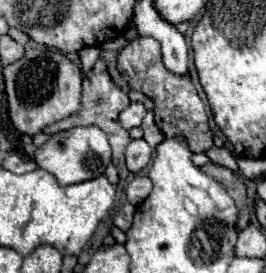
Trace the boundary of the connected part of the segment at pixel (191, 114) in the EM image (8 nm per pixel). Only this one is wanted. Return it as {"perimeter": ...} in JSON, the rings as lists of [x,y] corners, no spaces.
{"perimeter":[[[138,37],[130,41],[118,55],[118,71],[124,77],[124,81],[128,81],[130,89],[142,91],[144,95],[154,99],[156,103],[154,121],[166,137],[178,137],[178,135],[184,137],[184,141],[188,141],[188,149],[192,149],[194,153],[204,153],[214,145],[204,103],[200,101],[190,77],[178,77],[164,67],[160,55],[160,43],[156,39]]]}

